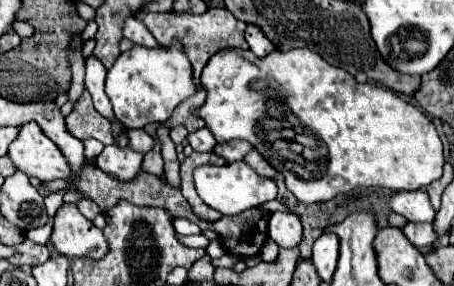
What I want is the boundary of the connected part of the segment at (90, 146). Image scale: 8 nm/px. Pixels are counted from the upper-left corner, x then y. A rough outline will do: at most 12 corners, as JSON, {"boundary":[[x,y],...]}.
{"boundary":[[84,139],[84,157],[98,157],[104,145],[96,139]]}

